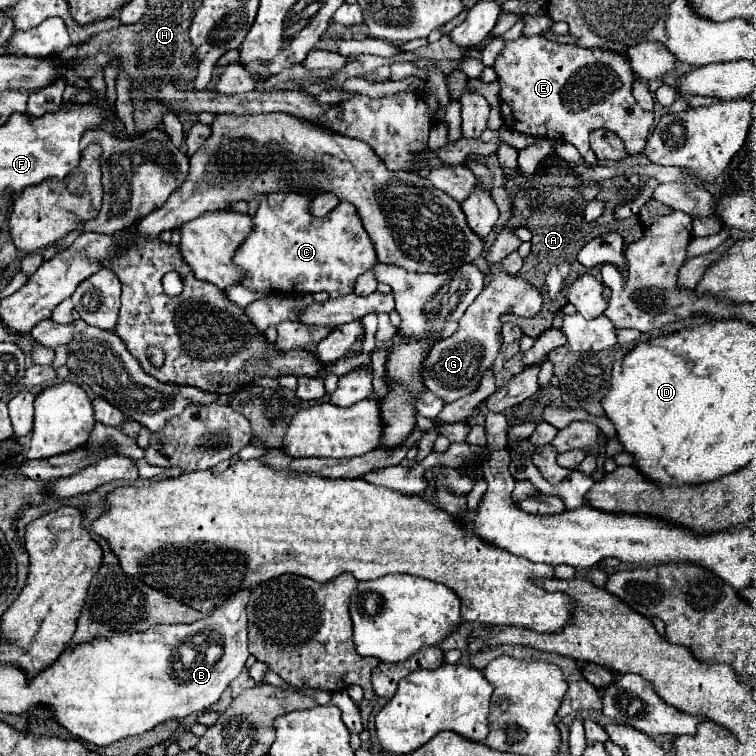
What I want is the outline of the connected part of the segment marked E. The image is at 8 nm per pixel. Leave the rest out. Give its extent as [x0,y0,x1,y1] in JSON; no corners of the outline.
[493,36,653,164]

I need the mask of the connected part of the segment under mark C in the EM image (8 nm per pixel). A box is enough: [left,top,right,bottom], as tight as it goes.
[235,192,377,298]

